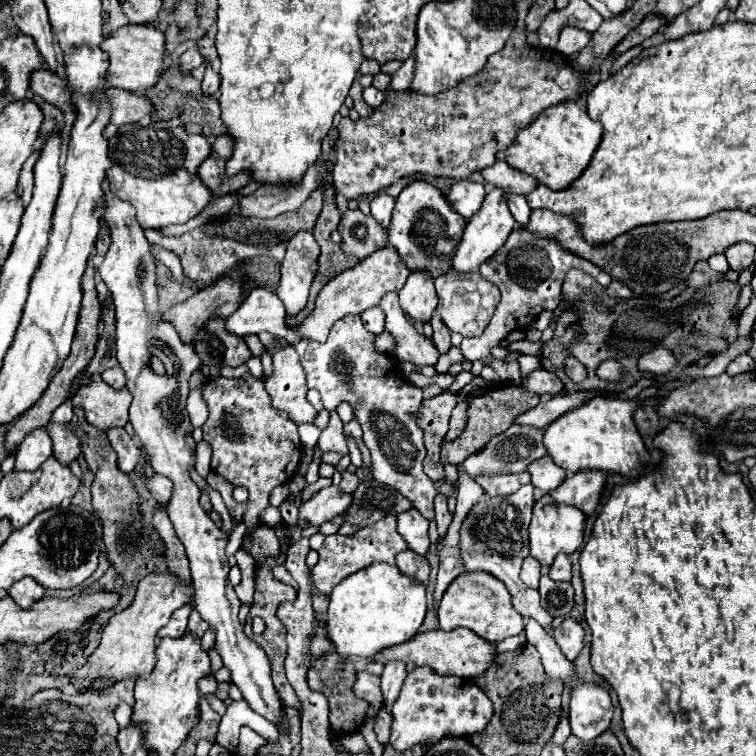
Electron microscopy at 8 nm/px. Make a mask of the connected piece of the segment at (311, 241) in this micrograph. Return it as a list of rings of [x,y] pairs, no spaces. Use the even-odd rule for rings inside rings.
[[[299,230],[287,242],[287,254],[281,262],[281,282],[277,296],[283,300],[287,314],[297,314],[309,298],[309,288],[315,280],[313,264],[319,260],[319,246],[313,232]]]

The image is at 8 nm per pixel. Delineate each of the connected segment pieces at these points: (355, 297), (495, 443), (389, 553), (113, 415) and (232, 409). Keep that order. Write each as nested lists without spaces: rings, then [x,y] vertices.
[[[387,246],[383,250],[377,250],[375,254],[371,254],[369,258],[365,258],[355,268],[345,270],[343,274],[339,274],[333,280],[329,280],[323,286],[323,290],[319,292],[317,300],[315,300],[315,310],[303,320],[303,324],[297,326],[297,330],[305,338],[309,338],[309,340],[325,342],[331,326],[339,318],[343,318],[347,314],[361,314],[363,310],[377,306],[377,302],[381,300],[381,296],[385,292],[401,290],[409,274],[411,274],[409,266],[405,266],[405,262],[401,262],[401,256],[397,254],[397,250],[393,250],[393,246]]]
[[[511,426],[503,434],[495,436],[491,442],[487,442],[485,448],[479,452],[467,456],[461,464],[457,464],[457,472],[465,472],[471,478],[477,476],[495,476],[495,474],[511,474],[511,472],[523,472],[529,462],[545,456],[545,448],[541,444],[541,428],[531,426]]]
[[[385,516],[379,522],[361,528],[357,534],[351,536],[341,536],[341,534],[331,534],[325,538],[323,546],[319,548],[319,562],[315,564],[315,568],[311,570],[313,580],[315,580],[315,588],[329,596],[331,590],[347,576],[375,564],[375,562],[387,562],[387,564],[395,564],[395,556],[403,550],[409,550],[407,542],[399,536],[397,531],[397,520],[395,516]]]
[[[91,374],[87,384],[81,384],[75,390],[71,402],[75,408],[81,408],[85,420],[99,430],[125,426],[129,420],[129,390],[111,388],[99,374]]]
[[[251,372],[241,378],[215,378],[203,384],[203,398],[209,406],[209,418],[201,426],[203,440],[211,446],[213,458],[211,458],[211,470],[225,480],[229,480],[233,486],[245,486],[249,490],[249,506],[243,516],[243,524],[251,530],[259,524],[259,514],[269,506],[269,494],[275,486],[289,482],[295,476],[295,470],[299,466],[303,444],[297,434],[297,426],[281,412],[271,408],[271,398],[265,392],[263,380],[255,378]]]

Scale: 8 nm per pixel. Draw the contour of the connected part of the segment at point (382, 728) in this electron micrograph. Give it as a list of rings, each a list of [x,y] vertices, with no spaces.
[[[381,708],[377,712],[377,718],[375,718],[375,734],[377,734],[377,740],[381,744],[387,744],[389,742],[389,730],[391,730],[391,722],[393,722],[393,716],[389,710]]]

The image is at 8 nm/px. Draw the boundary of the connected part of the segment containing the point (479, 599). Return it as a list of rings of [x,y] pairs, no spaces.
[[[485,572],[459,574],[445,590],[437,608],[437,618],[439,618],[441,630],[453,630],[453,628],[465,626],[489,642],[501,642],[509,636],[515,636],[523,632],[523,626],[525,626],[523,616],[511,604],[505,584]]]

